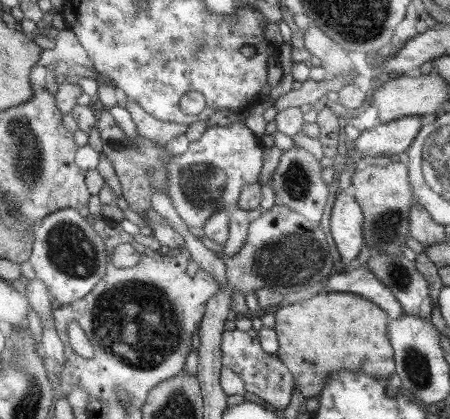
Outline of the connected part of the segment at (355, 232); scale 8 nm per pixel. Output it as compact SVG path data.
M339 190L332 209L330 229L339 254L347 264L356 262L364 245L363 222L363 212L355 197Z

